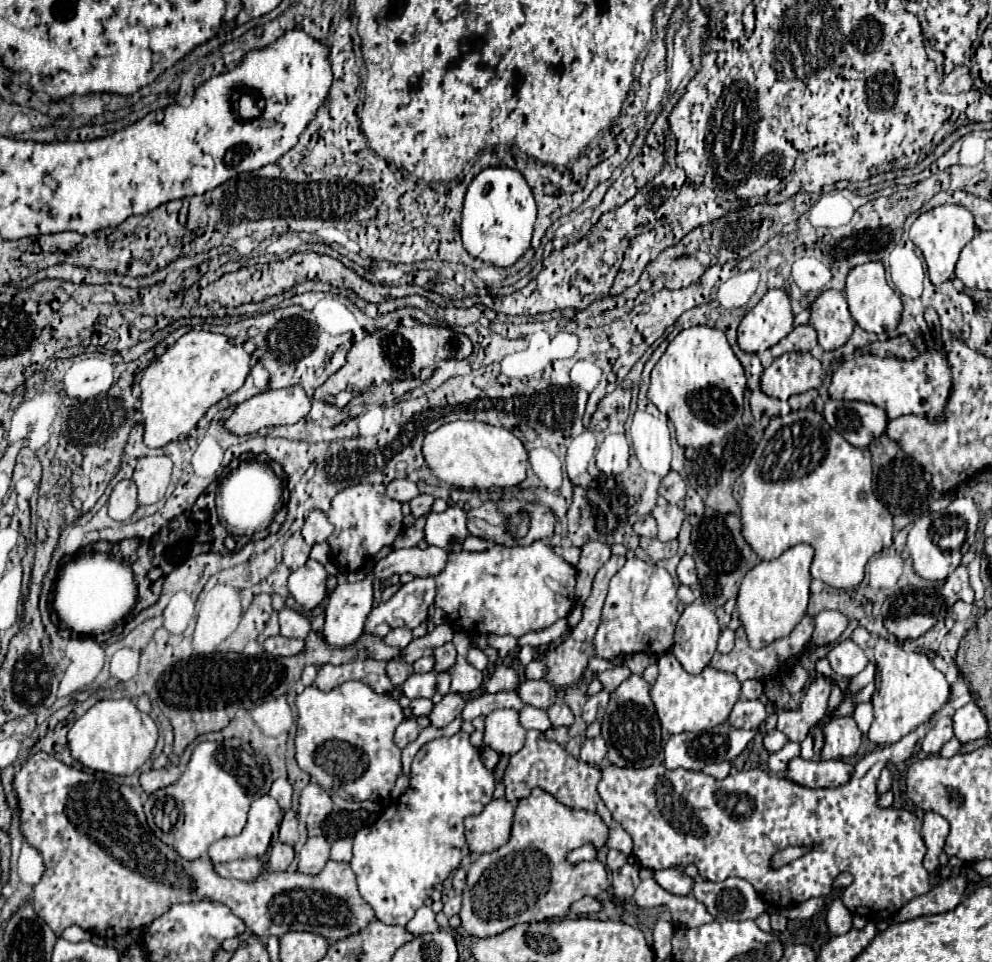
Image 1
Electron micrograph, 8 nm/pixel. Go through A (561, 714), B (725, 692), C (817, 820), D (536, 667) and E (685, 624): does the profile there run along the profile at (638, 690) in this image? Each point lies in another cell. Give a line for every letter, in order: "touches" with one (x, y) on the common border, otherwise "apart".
A: apart
B: touches (655, 709)
C: touches (632, 767)
D: apart
E: apart

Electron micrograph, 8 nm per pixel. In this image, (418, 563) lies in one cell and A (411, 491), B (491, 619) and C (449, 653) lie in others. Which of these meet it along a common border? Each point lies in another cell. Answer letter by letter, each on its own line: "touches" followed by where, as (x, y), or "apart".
A: apart
B: touches (444, 567)
C: apart

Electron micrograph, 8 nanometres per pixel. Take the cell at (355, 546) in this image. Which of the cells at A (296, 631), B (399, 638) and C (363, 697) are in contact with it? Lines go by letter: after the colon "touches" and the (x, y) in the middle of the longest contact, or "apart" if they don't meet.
A: apart
B: apart
C: apart

